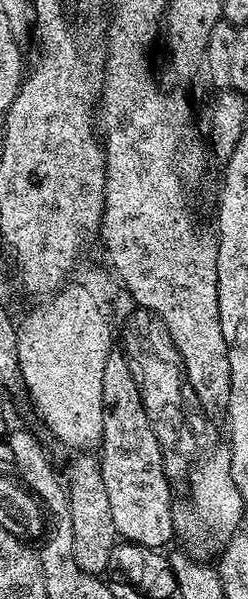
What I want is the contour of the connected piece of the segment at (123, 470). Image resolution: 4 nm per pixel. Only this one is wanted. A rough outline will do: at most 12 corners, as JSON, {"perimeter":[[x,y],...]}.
{"perimeter":[[121,350],[99,459],[122,541],[164,549],[171,480]]}

